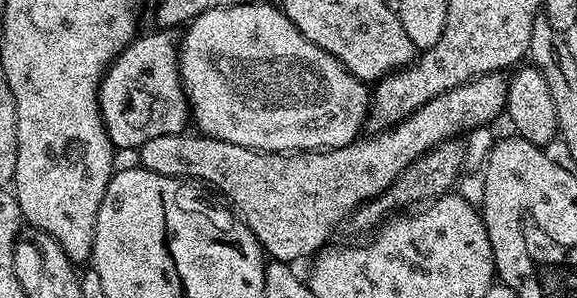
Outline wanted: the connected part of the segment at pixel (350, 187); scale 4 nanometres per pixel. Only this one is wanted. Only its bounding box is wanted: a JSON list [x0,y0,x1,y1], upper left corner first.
[139,73,509,264]

